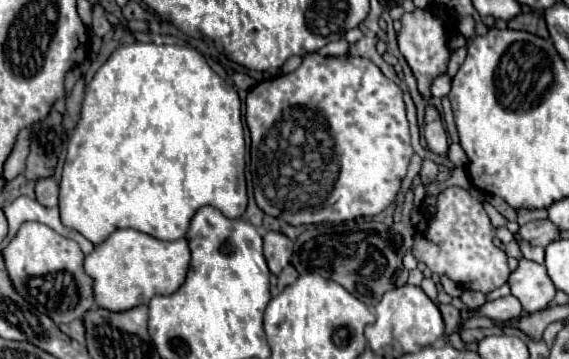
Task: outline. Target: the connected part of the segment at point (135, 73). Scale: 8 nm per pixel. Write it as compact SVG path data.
M133 43L133 45L121 45L113 51L113 55L99 67L93 81L87 85L87 93L81 107L79 123L75 125L69 145L67 145L67 159L63 165L63 177L61 177L61 191L59 191L59 209L61 209L61 221L65 227L71 227L79 231L83 237L87 237L93 245L99 245L107 235L111 235L115 229L131 227L135 231L147 233L161 241L175 241L185 237L189 219L193 213L203 207L213 205L219 209L225 217L235 219L241 217L247 209L247 187L245 180L245 139L243 139L243 123L241 123L241 101L233 85L227 89L227 81L221 79L203 59L203 55L191 47L177 47L177 45L155 45L155 43Z

